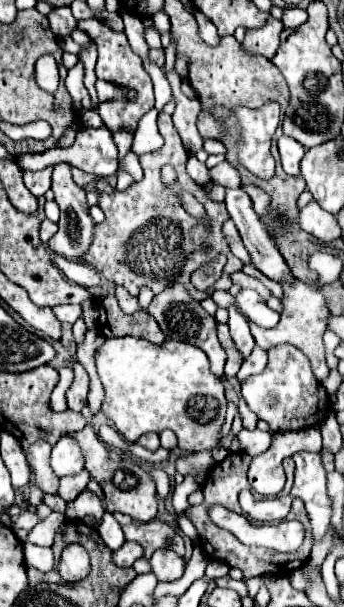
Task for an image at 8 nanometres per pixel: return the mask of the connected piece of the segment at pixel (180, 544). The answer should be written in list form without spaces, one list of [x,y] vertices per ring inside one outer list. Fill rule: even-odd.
[[[114,513],[116,521],[120,523],[126,541],[136,541],[144,547],[144,557],[150,559],[152,553],[160,547],[174,549],[178,555],[184,555],[184,541],[176,529],[172,529],[168,523],[160,519],[152,519],[148,523],[134,521],[122,513]]]

